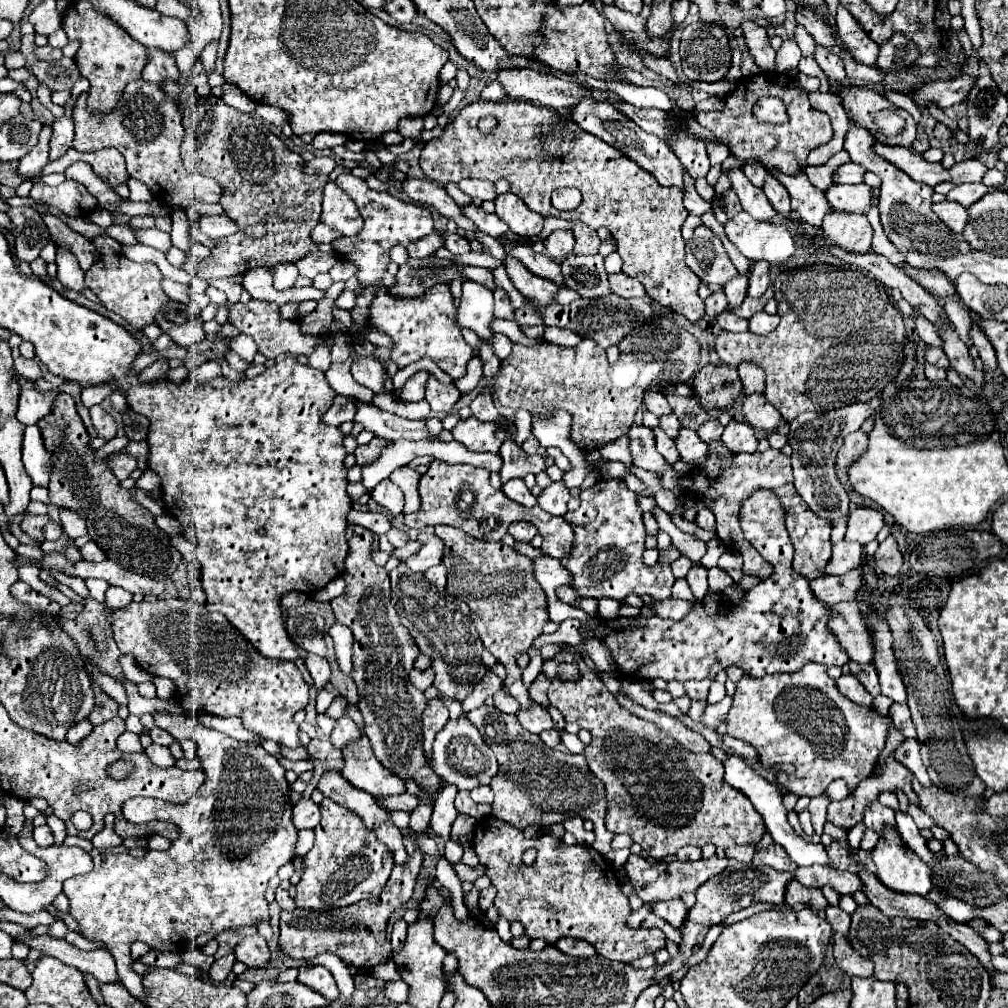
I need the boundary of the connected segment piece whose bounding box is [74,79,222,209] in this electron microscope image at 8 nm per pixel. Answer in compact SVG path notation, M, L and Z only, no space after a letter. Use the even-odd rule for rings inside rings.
M144 79L128 83L126 89L124 89L122 99L118 103L118 109L114 109L108 115L92 115L92 113L88 113L86 97L88 97L88 93L82 93L78 97L76 105L74 105L74 127L76 127L74 149L76 151L98 151L98 149L104 149L104 147L116 147L126 159L128 175L132 179L138 179L138 181L146 183L148 189L152 191L154 199L160 201L164 207L182 207L182 209L186 209L186 207L190 207L196 201L206 201L206 203L218 203L220 201L222 187L214 179L184 169L182 157L180 157L180 141L184 137L180 111L174 105L174 101L162 89L158 89L158 85L148 83Z

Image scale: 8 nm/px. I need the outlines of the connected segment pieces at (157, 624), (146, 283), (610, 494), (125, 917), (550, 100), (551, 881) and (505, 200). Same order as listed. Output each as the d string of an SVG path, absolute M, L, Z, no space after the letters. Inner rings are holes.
M158 599L154 603L132 601L130 607L114 611L114 641L122 653L132 653L144 671L174 681L174 699L186 707L186 715L196 717L200 713L208 713L216 717L240 717L244 729L258 733L262 739L272 739L290 749L300 747L298 725L292 717L308 705L310 695L298 667L292 661L262 657L262 653L238 629L234 629L222 613L200 609L202 605L188 599Z
M124 255L102 257L86 273L86 287L90 287L96 293L100 303L108 311L118 313L136 329L144 329L146 325L150 325L154 321L154 315L168 301L166 293L162 291L160 281L162 281L162 275L154 263L132 263Z
M600 479L594 487L580 493L582 505L574 513L566 513L564 519L576 533L574 551L562 565L574 575L572 587L586 597L610 597L622 601L626 595L650 595L654 601L670 597L674 575L670 565L646 567L642 561L646 531L636 529L644 525L642 509L636 495L626 487L624 479Z
M196 725L194 727L194 739L198 741L198 747L200 747L200 761L202 761L202 769L206 771L206 783L198 789L198 795L194 795L186 805L170 805L166 801L160 801L160 799L150 799L150 797L134 797L130 801L124 803L122 811L124 811L124 817L128 821L138 821L138 823L146 823L146 821L172 821L174 825L180 825L180 837L176 841L172 841L170 849L166 851L148 851L144 857L136 859L128 853L98 853L94 855L94 869L86 875L78 875L78 877L72 877L64 883L64 893L66 897L70 899L70 909L68 913L78 921L80 929L82 929L82 935L86 939L94 939L94 941L102 941L106 945L106 949L114 955L116 959L116 965L118 965L118 975L120 975L120 981L122 985L128 989L128 993L132 997L136 997L138 1001L142 999L144 995L144 987L142 984L142 976L132 970L132 959L130 959L130 943L134 941L144 941L148 943L154 951L178 951L178 953L184 953L188 949L200 949L204 947L208 941L216 939L222 931L226 929L236 929L236 927L242 927L242 925L258 925L260 921L270 921L270 915L268 915L268 901L264 899L264 891L268 887L268 881L278 873L278 869L286 863L292 861L292 851L294 851L294 845L296 845L296 837L298 837L298 829L292 825L292 803L290 803L290 785L284 777L284 767L276 761L276 757L272 757L270 753L266 753L262 747L250 747L242 741L236 741L220 731L214 731L214 729L208 729L204 725Z
M502 69L498 73L498 81L504 85L508 99L522 99L550 109L570 109L574 107L574 99L578 99L578 95L592 99L592 95L580 85L542 75L534 69Z
M492 815L478 821L478 827L474 829L472 847L480 857L480 863L486 867L486 875L492 879L494 887L498 889L496 895L496 909L502 917L508 921L522 921L526 927L526 935L530 939L544 939L548 945L554 945L562 937L574 937L588 941L598 955L620 961L620 963L632 963L638 957L654 955L658 949L666 947L666 937L660 929L628 929L626 919L630 915L628 897L620 889L620 881L612 869L612 865L592 847L588 845L564 845L564 841L552 837L552 835L540 835L534 839L526 839L520 829L502 823L500 819L494 819ZM534 847L538 851L538 857L534 865L524 865L522 853L526 849Z
M514 193L498 195L496 199L496 215L508 223L510 231L522 237L534 237L540 235L544 217L538 215L536 211L530 211L526 203L516 197Z

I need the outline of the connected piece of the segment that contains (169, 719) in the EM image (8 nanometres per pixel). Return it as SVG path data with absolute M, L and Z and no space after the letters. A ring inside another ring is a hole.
M152 715L156 727L168 731L174 739L190 739L190 717L186 715Z

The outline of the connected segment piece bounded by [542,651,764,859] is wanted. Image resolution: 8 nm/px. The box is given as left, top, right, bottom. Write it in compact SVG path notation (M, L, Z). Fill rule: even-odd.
M560 651L544 661L542 675L550 675L552 681L548 689L550 705L556 707L566 721L578 723L592 735L592 743L584 755L590 771L606 787L606 827L612 833L628 833L652 859L674 855L684 845L704 847L706 843L714 843L716 847L728 849L762 839L762 817L746 795L724 781L722 763L712 753L694 755L684 747L676 747L674 739L658 731L654 723L638 719L624 707L618 707L616 697L610 695L580 653ZM564 661L578 663L582 673L578 683L556 679L556 669Z

